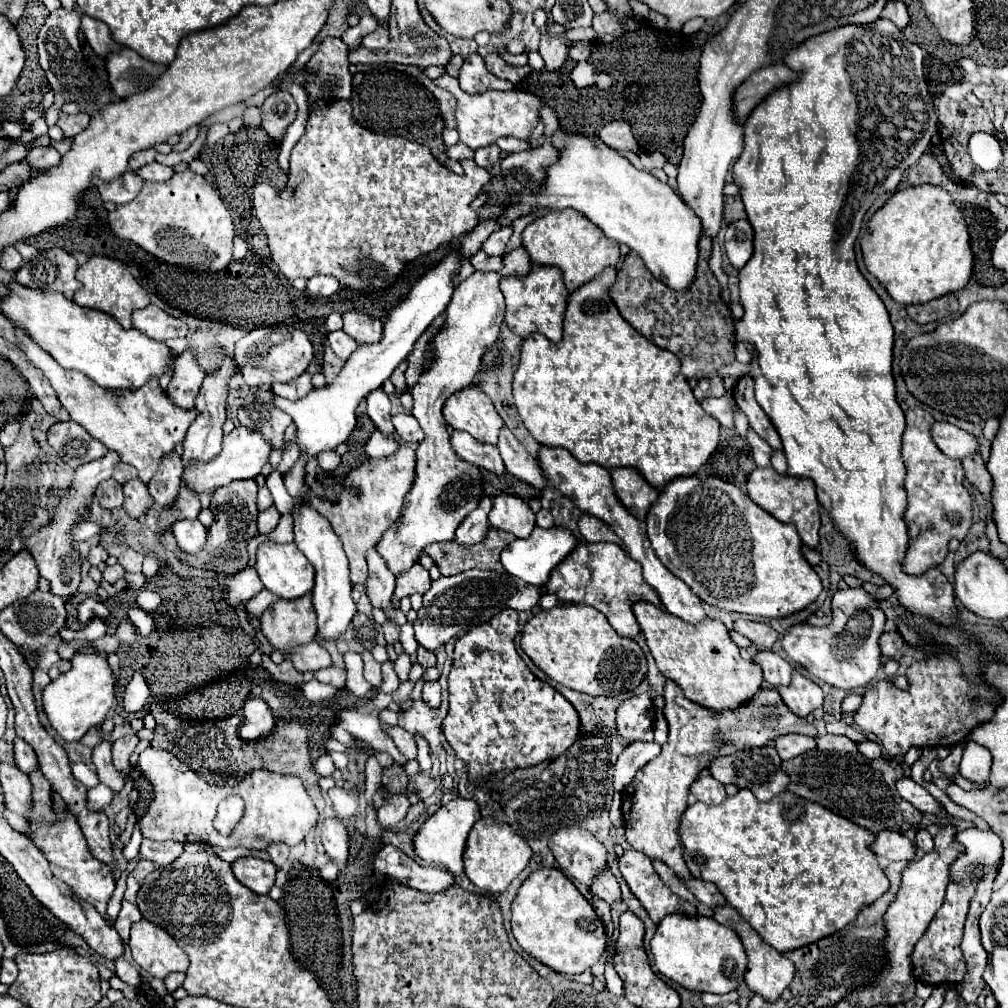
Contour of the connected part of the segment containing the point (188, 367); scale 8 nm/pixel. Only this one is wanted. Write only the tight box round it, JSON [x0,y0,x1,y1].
[166,350,204,408]

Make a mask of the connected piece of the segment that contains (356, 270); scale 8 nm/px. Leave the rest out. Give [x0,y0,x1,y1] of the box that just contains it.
[252,100,490,294]

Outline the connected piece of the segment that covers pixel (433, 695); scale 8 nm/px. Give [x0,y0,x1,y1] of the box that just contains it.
[422,682,440,708]

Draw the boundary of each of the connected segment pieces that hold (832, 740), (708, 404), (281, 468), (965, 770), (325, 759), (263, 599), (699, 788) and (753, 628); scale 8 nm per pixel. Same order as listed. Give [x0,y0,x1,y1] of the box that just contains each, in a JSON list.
[[816,734,856,752],[700,392,734,428],[276,436,299,477],[960,742,992,786],[312,754,336,776],[246,588,278,620],[690,776,726,806],[734,618,778,648]]

